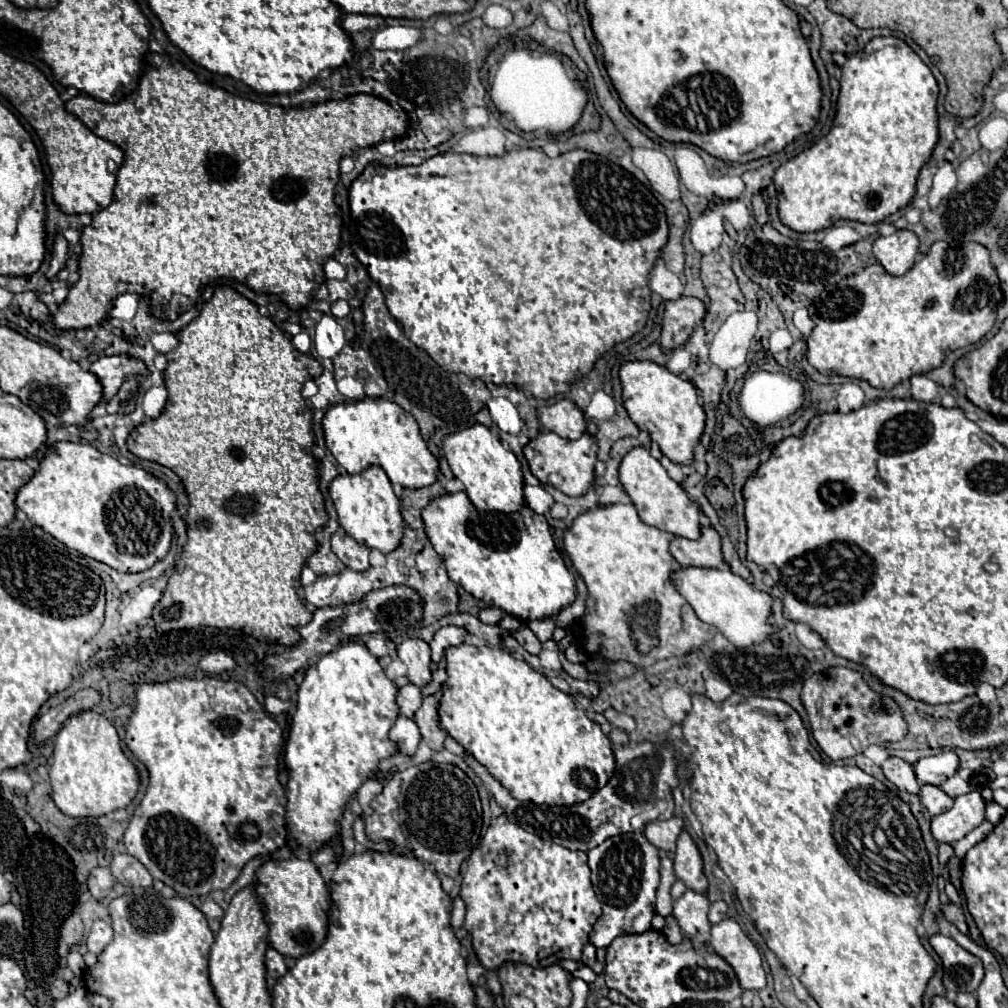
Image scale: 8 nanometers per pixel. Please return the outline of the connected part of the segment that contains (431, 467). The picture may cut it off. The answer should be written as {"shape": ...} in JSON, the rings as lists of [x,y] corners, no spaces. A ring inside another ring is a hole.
{"shape":[[[365,398],[355,402],[341,402],[327,408],[323,416],[325,446],[349,474],[359,474],[375,464],[385,470],[389,480],[407,488],[423,488],[437,480],[439,464],[427,450],[417,422],[401,406],[387,398]]]}

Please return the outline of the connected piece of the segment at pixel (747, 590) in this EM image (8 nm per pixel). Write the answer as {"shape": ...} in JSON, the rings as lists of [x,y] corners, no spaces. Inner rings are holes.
{"shape":[[[725,565],[723,570],[719,570],[719,568],[699,568],[699,566],[679,568],[679,570],[673,572],[673,584],[675,584],[677,592],[693,606],[697,618],[703,620],[705,624],[711,624],[711,626],[723,630],[725,638],[729,638],[729,642],[733,642],[737,648],[747,648],[751,644],[763,642],[775,630],[773,626],[767,624],[767,618],[771,614],[771,596],[765,594],[765,592],[755,590],[743,578],[735,576],[728,565]]]}

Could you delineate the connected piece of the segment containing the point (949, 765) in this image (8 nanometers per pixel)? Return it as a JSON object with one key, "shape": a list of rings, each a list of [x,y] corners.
{"shape":[[[941,752],[937,756],[921,758],[919,762],[913,764],[913,772],[919,782],[931,784],[931,786],[941,786],[951,774],[957,770],[957,756],[955,752]]]}

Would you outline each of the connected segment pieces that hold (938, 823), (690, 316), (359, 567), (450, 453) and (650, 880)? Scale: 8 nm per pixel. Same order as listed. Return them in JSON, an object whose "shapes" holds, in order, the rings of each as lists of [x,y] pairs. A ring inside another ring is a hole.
{"shapes":[[[[979,792],[955,796],[953,808],[931,820],[931,834],[937,842],[955,842],[985,820],[985,802]]],[[[679,298],[673,302],[665,302],[663,312],[663,328],[659,344],[661,348],[677,348],[687,342],[693,328],[703,320],[705,308],[697,298]]],[[[337,530],[331,536],[331,550],[351,570],[363,572],[369,568],[369,550],[351,536],[347,536],[343,530]]],[[[473,424],[465,430],[449,434],[441,442],[441,452],[457,480],[463,482],[465,492],[477,510],[515,512],[523,502],[523,476],[521,464],[511,450],[507,450],[499,436],[483,424]]],[[[629,832],[605,840],[601,846],[587,852],[591,882],[603,902],[603,916],[595,922],[589,942],[595,948],[609,944],[623,934],[641,934],[651,928],[655,916],[655,892],[659,886],[659,850],[649,844],[643,832]]]]}

